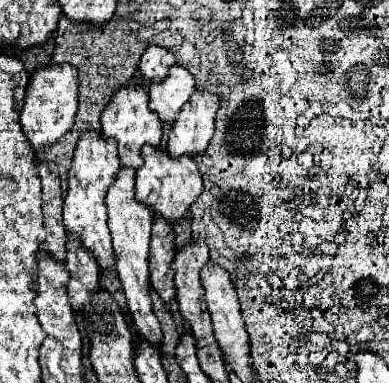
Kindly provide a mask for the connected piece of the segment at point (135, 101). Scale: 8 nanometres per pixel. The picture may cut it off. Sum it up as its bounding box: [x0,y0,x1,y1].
[101,86,163,170]

